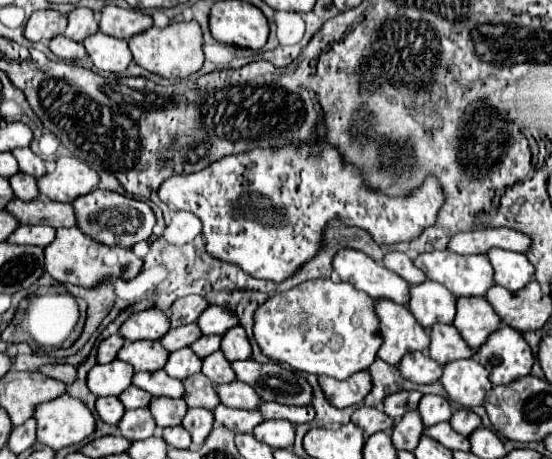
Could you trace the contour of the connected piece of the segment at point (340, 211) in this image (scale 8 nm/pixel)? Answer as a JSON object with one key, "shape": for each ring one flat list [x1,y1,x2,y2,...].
{"shape":[[300,145,300,147,284,147,280,151,272,149,256,149,250,153,224,157,200,173,174,175,166,179,158,191,158,197,172,209,184,209,194,213,204,225,206,251,224,259,228,263,236,263,244,269,244,273,270,279,284,281,296,267,312,259,320,247,322,229,330,219,338,219,344,225,356,225,366,229,374,241,378,243,398,243,414,239,422,229,430,227,436,221,436,213,444,203,444,193,438,185,436,177,428,177,424,185,414,191,410,197,388,197,378,191,370,191,364,187,360,173,352,165,344,165,338,151,328,145]]}

